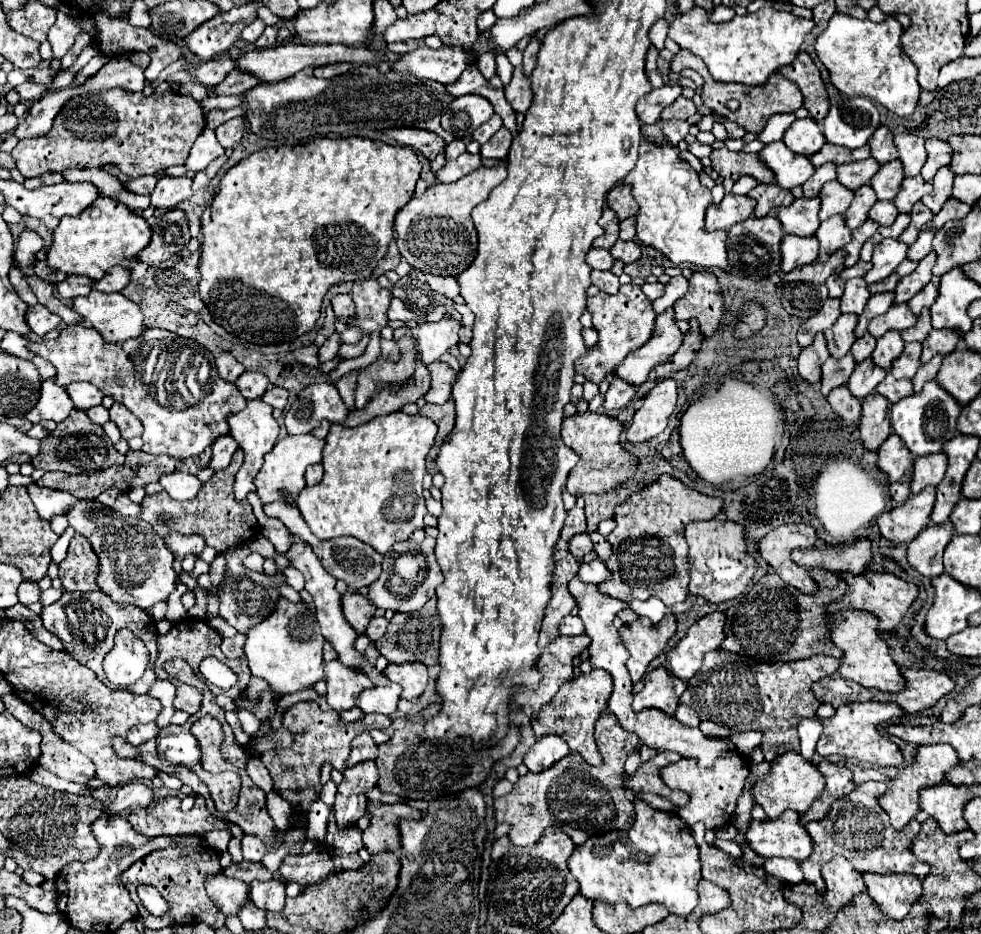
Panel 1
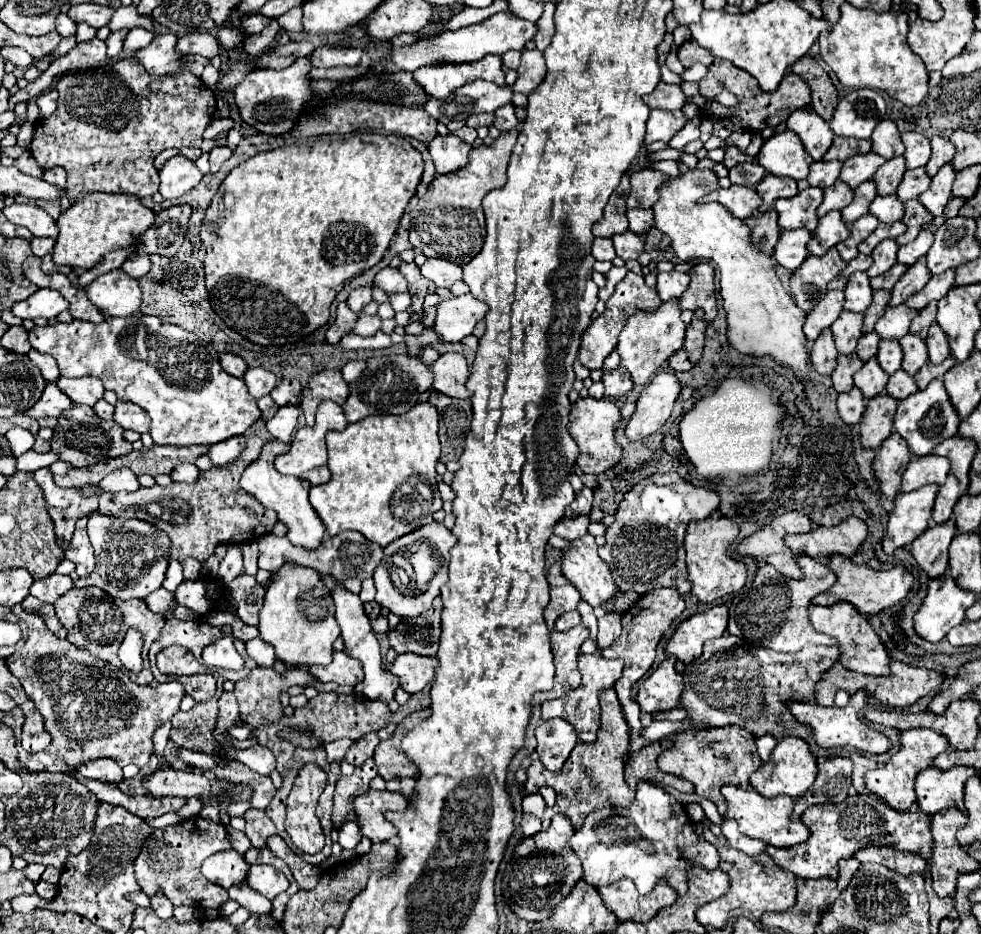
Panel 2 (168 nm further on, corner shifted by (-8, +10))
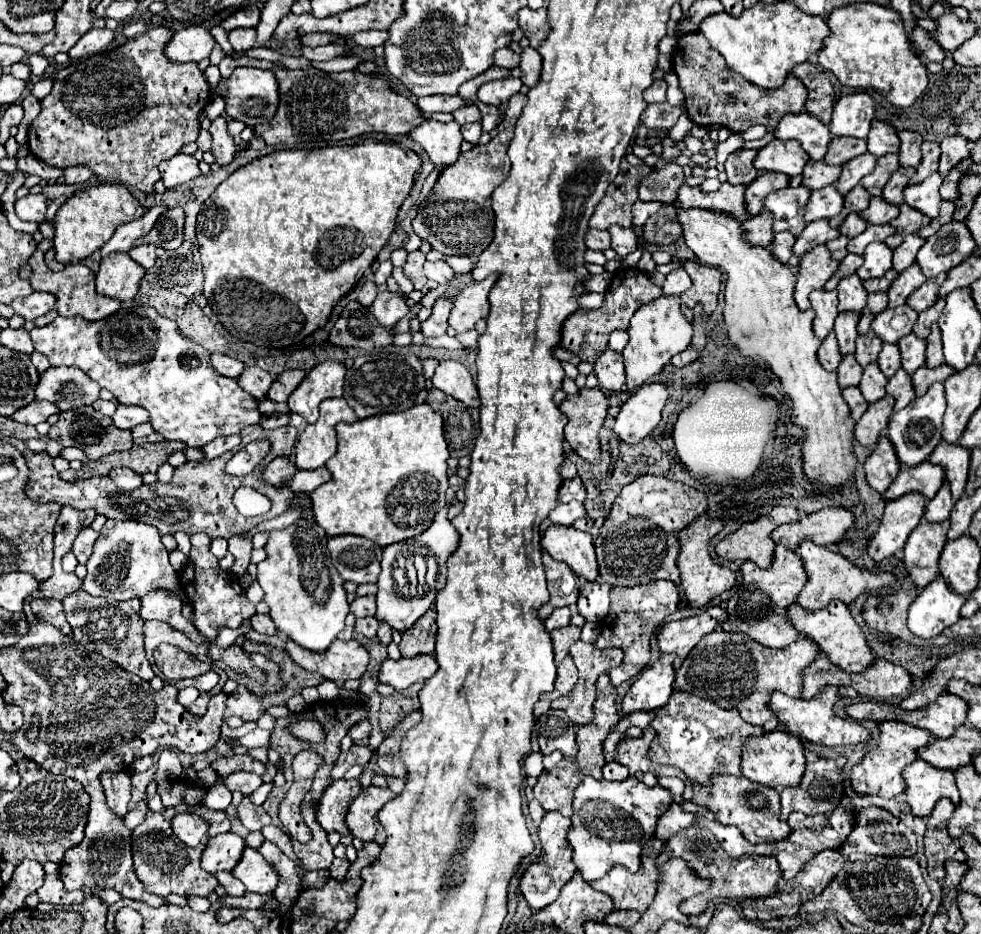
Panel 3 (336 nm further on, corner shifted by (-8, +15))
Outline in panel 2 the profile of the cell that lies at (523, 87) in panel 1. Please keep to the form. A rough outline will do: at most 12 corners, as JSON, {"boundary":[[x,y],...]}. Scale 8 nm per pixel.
{"boundary":[[526,50],[514,92],[530,94],[546,74],[540,50]]}

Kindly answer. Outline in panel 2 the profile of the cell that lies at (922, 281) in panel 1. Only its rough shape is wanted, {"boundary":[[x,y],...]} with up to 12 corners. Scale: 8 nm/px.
{"boundary":[[926,258],[892,288],[890,306],[900,306],[932,278]]}

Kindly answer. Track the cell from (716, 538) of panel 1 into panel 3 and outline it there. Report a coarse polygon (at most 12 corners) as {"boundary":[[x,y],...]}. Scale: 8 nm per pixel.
{"boundary":[[700,515],[678,535],[678,591],[700,609],[730,591],[736,575],[708,543],[720,521]]}

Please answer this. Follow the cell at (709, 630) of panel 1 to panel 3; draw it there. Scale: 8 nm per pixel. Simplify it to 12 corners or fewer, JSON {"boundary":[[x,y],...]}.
{"boundary":[[708,607],[658,631],[662,653],[684,659],[728,613]]}

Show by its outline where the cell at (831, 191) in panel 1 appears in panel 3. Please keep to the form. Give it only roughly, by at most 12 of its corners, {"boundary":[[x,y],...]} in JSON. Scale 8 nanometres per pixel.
{"boundary":[[834,185],[814,189],[804,207],[804,221],[830,219],[844,197]]}

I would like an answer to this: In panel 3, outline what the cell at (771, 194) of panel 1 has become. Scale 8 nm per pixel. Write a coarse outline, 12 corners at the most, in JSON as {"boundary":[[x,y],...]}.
{"boundary":[[760,173],[746,185],[746,213],[762,211],[768,193],[788,187],[784,173]]}

